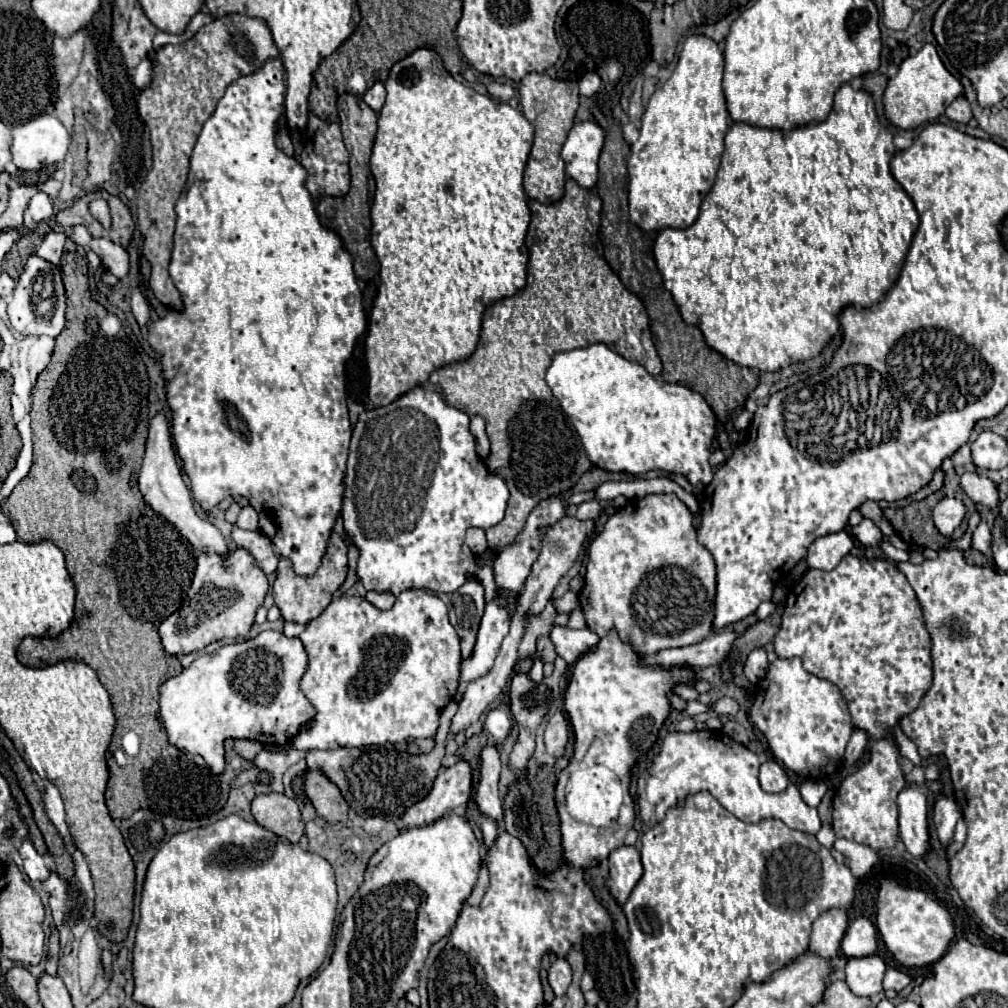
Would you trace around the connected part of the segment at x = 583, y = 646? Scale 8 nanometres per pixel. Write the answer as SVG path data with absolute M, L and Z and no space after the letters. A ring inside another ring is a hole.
M553 626L551 630L551 642L557 648L557 654L567 662L573 664L581 654L585 654L591 646L599 642L599 636L593 634L591 630L569 630L563 626Z

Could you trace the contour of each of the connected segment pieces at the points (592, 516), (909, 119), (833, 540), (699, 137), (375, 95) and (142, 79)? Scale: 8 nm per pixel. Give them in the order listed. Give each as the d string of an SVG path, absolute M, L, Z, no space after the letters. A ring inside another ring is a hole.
M597 500L583 502L583 504L579 504L575 516L577 516L579 520L597 520L597 518L601 516L601 506L599 506Z
M925 44L915 56L909 56L901 62L897 76L891 78L885 88L883 104L887 118L895 126L903 130L911 130L921 126L923 122L939 118L945 112L945 108L961 94L963 94L961 82L943 66L935 46Z
M845 530L821 536L809 546L807 564L819 570L833 570L841 562L841 558L845 558L851 552L851 548L853 538Z
M691 34L681 48L679 62L671 78L655 90L641 122L641 136L631 146L627 162L629 170L629 216L643 230L661 228L687 228L699 216L699 206L711 190L723 154L723 138L729 130L729 112L725 106L723 80L723 50L713 38Z
M375 82L365 94L363 100L367 102L367 106L371 106L373 112L381 112L383 104L385 104L385 86L383 82Z
M145 58L137 68L135 68L135 76L133 76L133 82L139 90L143 90L151 80L151 62Z

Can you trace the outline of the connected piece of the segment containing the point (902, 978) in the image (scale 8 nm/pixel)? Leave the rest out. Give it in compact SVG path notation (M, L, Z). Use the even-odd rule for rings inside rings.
M889 968L883 980L883 988L893 988L897 992L901 992L907 984L911 984L911 978L905 972L899 972L895 968Z

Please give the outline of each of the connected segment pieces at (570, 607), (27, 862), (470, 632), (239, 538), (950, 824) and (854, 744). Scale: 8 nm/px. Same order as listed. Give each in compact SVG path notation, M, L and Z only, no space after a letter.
M567 590L562 598L551 598L551 602L557 612L565 612L565 614L573 612L575 608L579 608L579 600L577 600L577 594L573 590Z
M29 840L21 842L19 854L23 858L23 868L31 880L45 880L51 874L51 870L43 864L43 858L37 854L37 850Z
M475 580L467 582L451 594L451 604L457 616L457 624L453 624L453 628L461 638L461 656L465 660L469 654L473 654L479 622L485 610L485 590Z
M233 526L231 540L237 546L249 550L255 556L257 566L261 566L265 574L273 574L277 570L277 562L279 560L277 560L275 552L273 552L273 546L271 546L267 536L263 536L259 532L249 532L249 530L241 530L241 528Z
M949 798L937 800L933 810L933 824L943 848L949 846L949 842L953 842L953 830L959 818L961 818L961 808L957 806L955 800L949 800Z
M855 730L849 744L847 744L847 750L845 750L845 768L851 768L859 756L863 754L865 750L865 744L867 744L867 736L863 730Z

